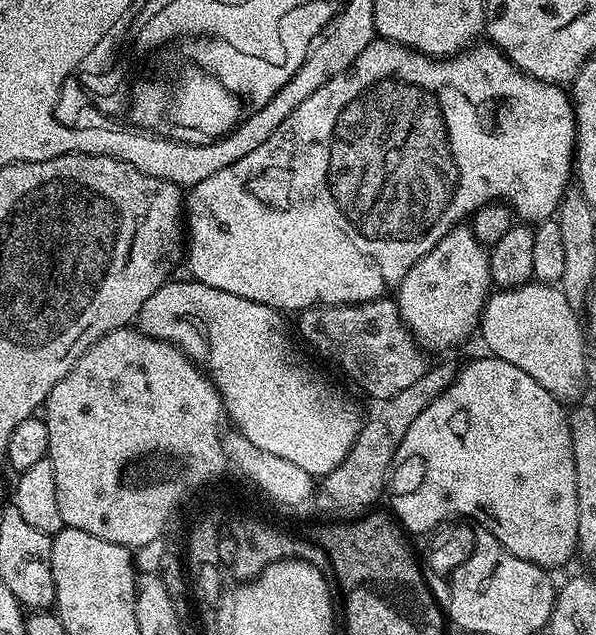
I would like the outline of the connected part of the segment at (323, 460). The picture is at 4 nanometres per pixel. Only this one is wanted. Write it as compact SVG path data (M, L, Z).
M170 280L143 304L139 315L141 333L177 346L193 362L197 363L221 394L228 417L237 424L236 429L263 452L283 457L297 464L307 475L324 476L332 472L333 462L340 464L355 444L361 431L363 414L353 402L348 402L327 379L305 366L289 330L285 327L286 315L272 310L267 304L247 300L243 296L231 296L219 288L192 280Z

